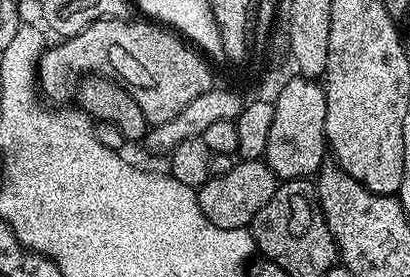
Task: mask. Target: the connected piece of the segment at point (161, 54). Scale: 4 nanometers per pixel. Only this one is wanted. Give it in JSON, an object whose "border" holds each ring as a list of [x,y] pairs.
{"border":[[[110,17],[107,21],[96,21],[74,37],[58,40],[58,45],[50,44],[37,65],[40,96],[54,106],[64,106],[74,100],[82,75],[100,75],[124,85],[135,103],[139,103],[139,111],[143,111],[150,126],[167,123],[167,119],[175,119],[175,115],[179,115],[179,111],[183,111],[187,103],[191,103],[191,99],[203,95],[203,91],[207,91],[214,84],[213,77],[209,74],[210,62],[196,48],[186,44],[176,32],[145,19],[133,20]]]}

